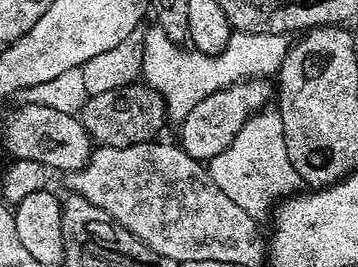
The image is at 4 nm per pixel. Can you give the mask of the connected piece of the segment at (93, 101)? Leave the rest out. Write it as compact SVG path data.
M146 84L113 88L90 96L86 101L77 117L96 147L129 148L133 144L152 141L158 135L155 133L168 121L162 96Z

